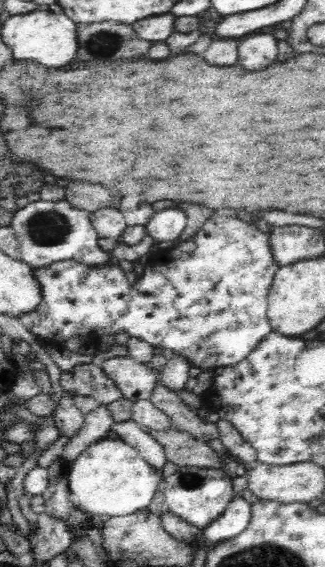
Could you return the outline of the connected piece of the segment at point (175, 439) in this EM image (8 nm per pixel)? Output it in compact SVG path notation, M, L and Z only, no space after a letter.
M173 427L169 430L151 430L150 436L163 446L167 461L178 467L195 466L221 470L217 452L189 432Z

